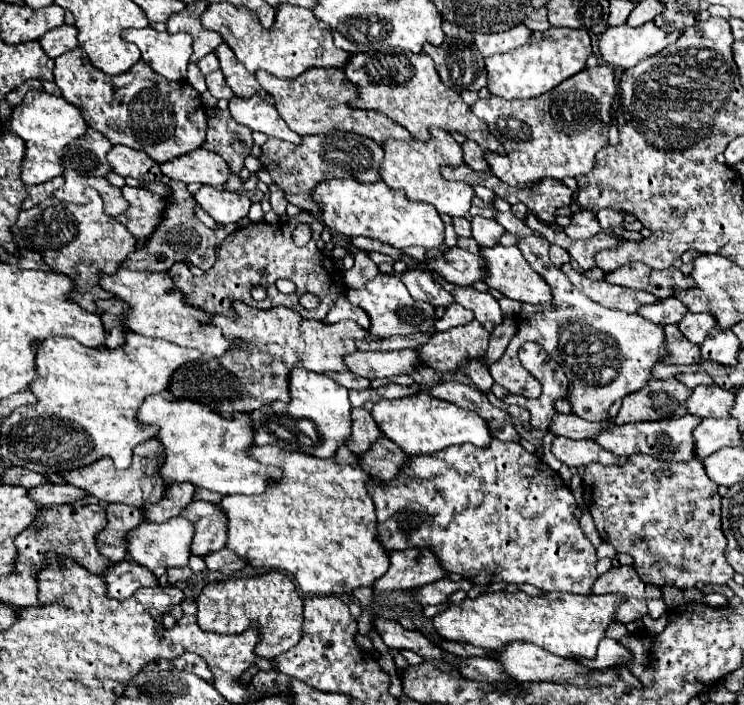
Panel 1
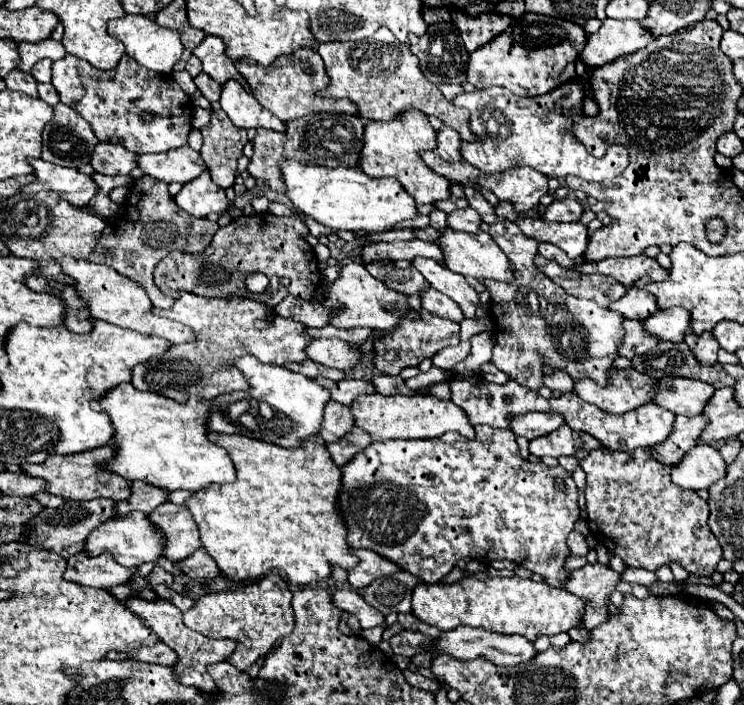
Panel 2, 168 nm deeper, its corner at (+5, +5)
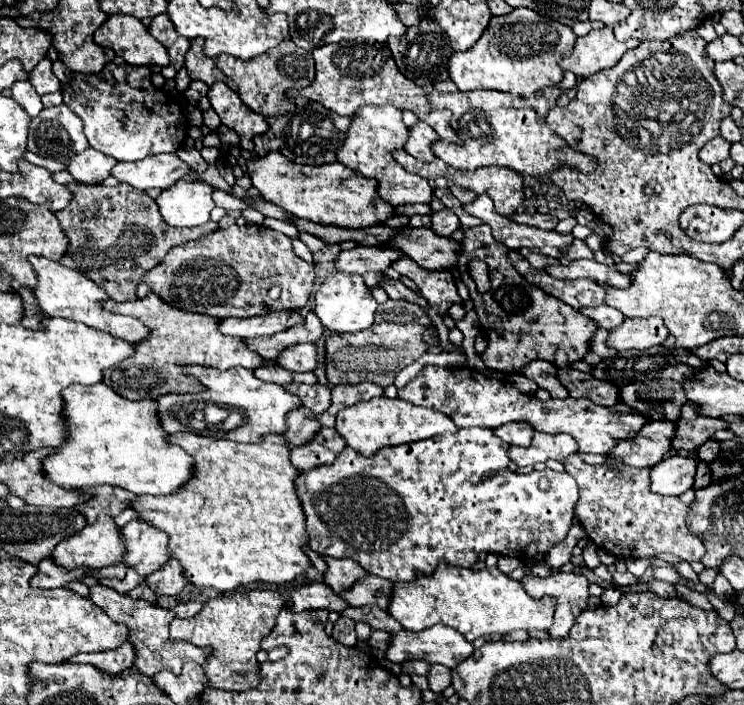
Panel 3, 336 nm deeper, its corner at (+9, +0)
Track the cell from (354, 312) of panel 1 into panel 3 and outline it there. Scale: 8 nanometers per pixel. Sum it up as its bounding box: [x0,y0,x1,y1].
[219,312,301,338]

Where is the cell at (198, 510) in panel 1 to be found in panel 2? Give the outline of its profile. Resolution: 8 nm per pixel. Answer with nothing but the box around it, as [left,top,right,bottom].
[149,503,201,561]

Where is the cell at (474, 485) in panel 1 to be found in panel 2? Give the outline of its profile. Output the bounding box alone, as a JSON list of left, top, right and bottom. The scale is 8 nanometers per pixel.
[339,427,579,587]

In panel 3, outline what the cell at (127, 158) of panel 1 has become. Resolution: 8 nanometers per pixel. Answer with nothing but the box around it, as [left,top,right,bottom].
[67,148,117,184]

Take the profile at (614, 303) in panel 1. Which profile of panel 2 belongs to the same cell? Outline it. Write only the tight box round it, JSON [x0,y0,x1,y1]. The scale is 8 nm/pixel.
[535,255,627,307]

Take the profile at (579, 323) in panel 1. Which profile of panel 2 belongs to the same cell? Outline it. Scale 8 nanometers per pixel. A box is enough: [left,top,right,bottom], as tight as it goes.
[485,221,625,391]

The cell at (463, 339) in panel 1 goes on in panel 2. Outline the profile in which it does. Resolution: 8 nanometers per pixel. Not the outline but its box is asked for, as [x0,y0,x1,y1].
[375,309,459,375]

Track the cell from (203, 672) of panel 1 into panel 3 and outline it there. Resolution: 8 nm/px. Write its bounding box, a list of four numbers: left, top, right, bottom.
[69,644,133,674]

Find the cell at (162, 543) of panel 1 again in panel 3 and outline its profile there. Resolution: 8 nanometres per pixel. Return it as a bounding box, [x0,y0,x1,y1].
[51,514,121,568]

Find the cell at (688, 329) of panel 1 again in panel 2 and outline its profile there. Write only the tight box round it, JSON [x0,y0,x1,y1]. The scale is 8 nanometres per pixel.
[643,307,691,343]

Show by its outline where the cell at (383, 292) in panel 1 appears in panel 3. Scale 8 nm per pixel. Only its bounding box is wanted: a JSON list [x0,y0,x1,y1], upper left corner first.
[315,274,377,332]

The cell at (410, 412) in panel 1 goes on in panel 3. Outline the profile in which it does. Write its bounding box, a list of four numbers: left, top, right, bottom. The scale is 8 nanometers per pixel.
[335,396,457,456]

